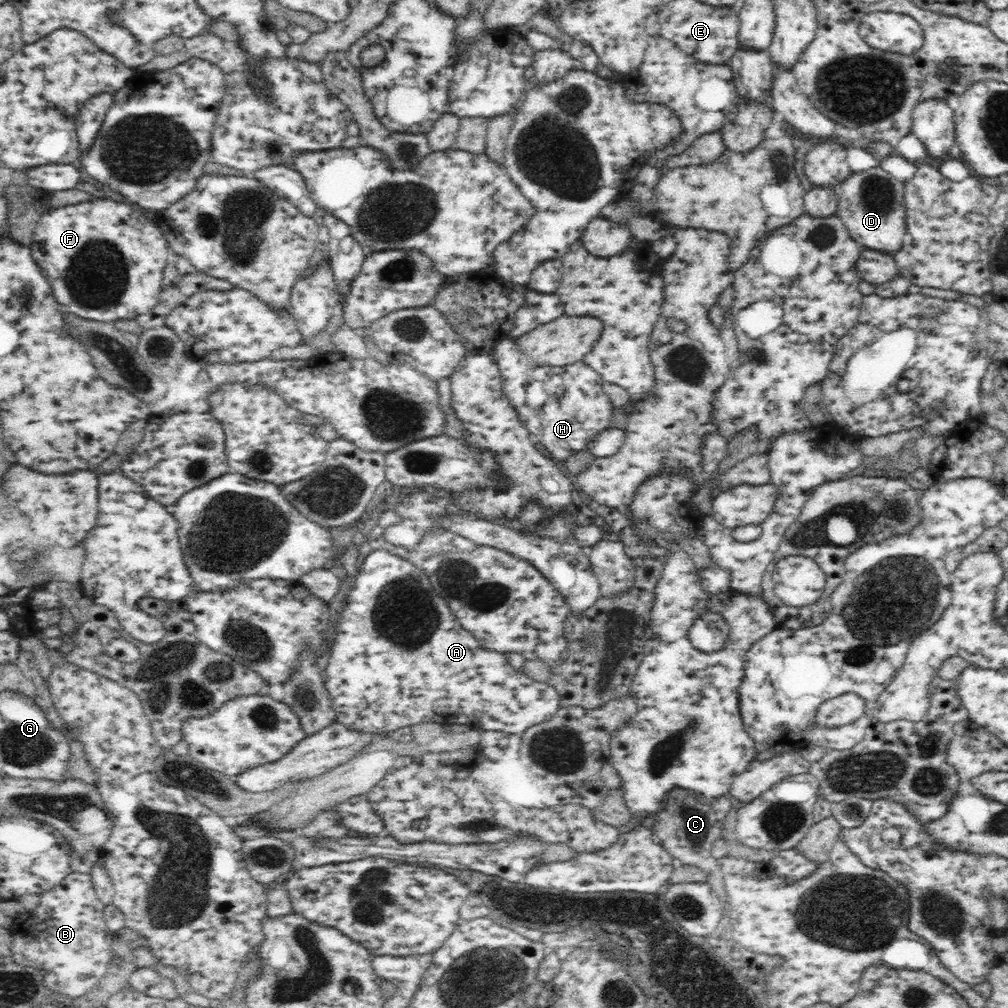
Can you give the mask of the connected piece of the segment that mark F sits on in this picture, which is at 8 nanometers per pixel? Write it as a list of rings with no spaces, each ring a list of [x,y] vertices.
[[[98,198],[51,208],[38,220],[30,247],[64,312],[102,322],[141,319],[160,302],[168,242],[154,222],[128,204]]]

